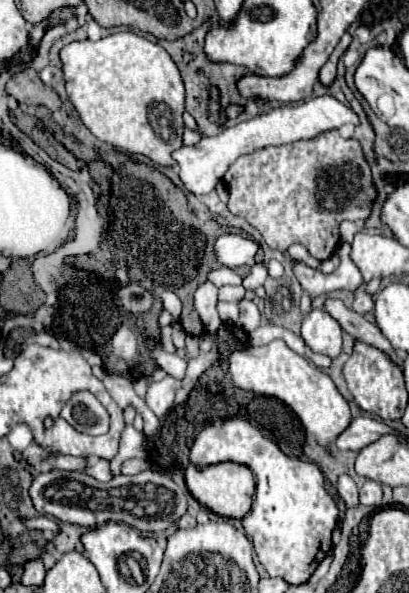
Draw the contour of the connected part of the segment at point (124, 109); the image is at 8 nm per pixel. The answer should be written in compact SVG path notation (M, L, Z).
M124 30L96 42L70 42L60 50L60 60L68 98L98 140L120 152L142 154L162 166L176 164L170 154L182 146L184 84L162 46Z

